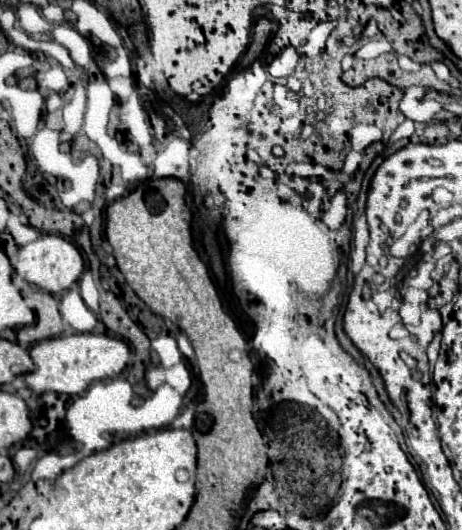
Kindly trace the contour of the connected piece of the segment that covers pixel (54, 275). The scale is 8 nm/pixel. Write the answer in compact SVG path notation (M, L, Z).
M40 234L34 242L22 246L16 256L16 272L24 276L30 284L36 284L38 288L48 292L66 290L70 284L78 280L78 276L82 274L82 268L84 268L84 260L78 248L66 238L56 234Z

